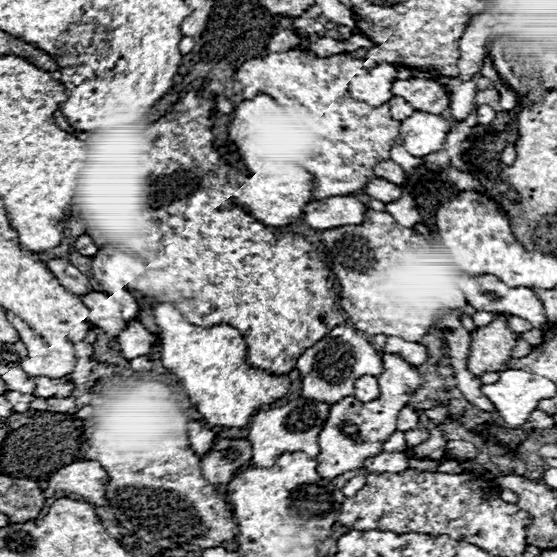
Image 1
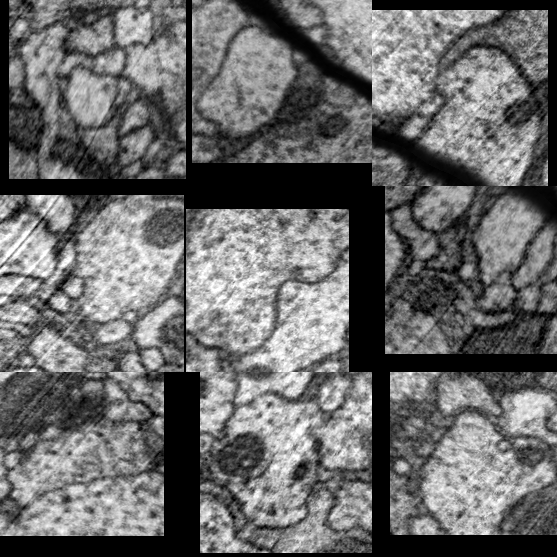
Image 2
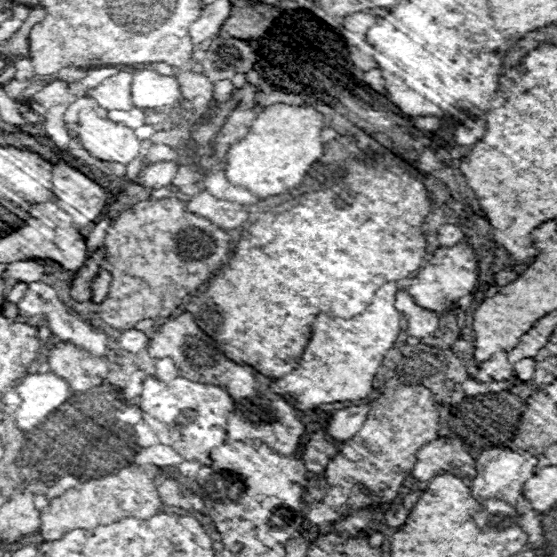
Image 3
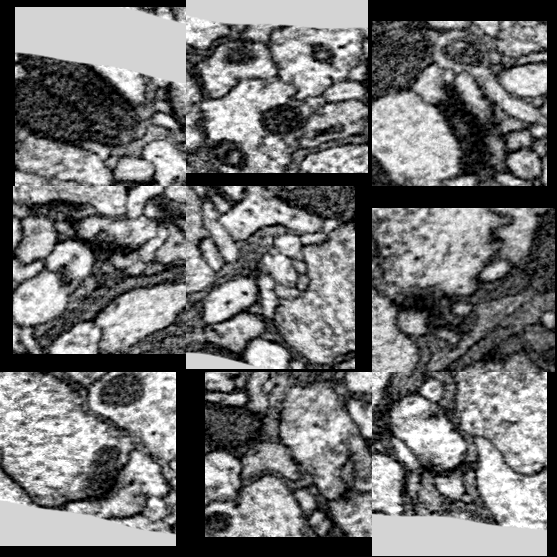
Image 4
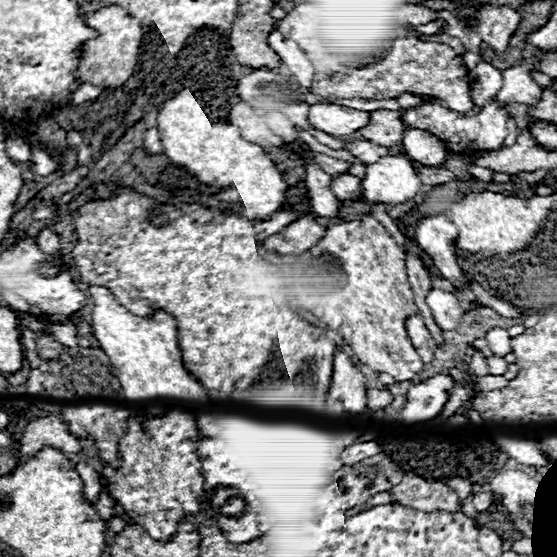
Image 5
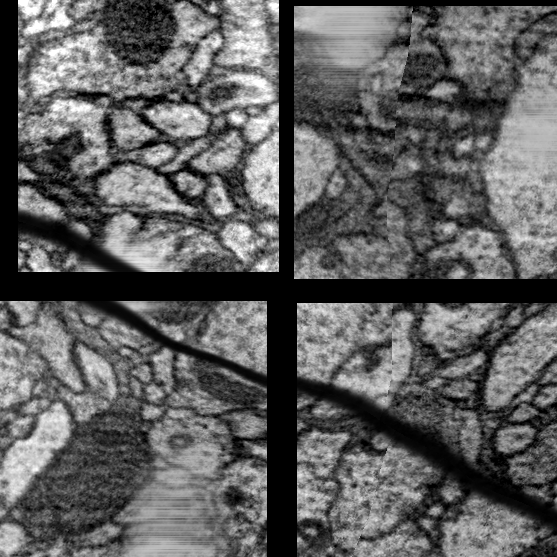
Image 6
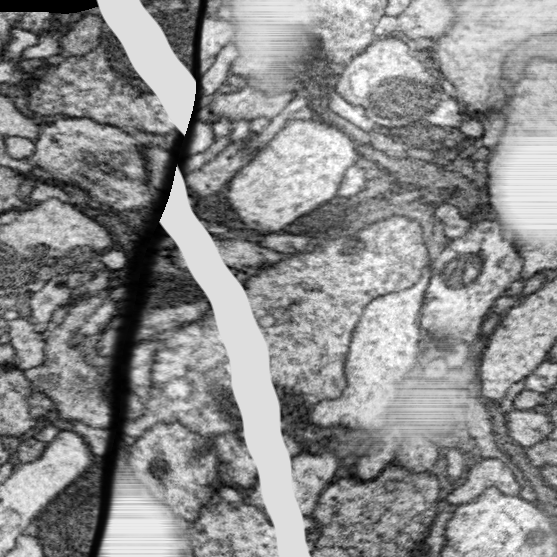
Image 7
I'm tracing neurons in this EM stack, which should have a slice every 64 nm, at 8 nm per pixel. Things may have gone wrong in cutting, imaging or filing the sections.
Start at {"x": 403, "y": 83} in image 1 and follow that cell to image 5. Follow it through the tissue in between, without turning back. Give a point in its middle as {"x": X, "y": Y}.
{"x": 386, "y": 128}

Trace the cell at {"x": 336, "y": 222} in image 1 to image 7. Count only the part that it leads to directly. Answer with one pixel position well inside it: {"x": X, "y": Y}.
{"x": 243, "y": 255}

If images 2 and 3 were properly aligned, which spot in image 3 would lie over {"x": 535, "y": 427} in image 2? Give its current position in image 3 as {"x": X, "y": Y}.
{"x": 507, "y": 492}

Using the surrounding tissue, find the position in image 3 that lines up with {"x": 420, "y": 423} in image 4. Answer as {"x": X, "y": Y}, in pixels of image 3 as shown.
{"x": 456, "y": 261}

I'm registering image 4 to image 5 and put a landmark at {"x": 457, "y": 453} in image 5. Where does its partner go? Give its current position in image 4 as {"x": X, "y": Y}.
{"x": 92, "y": 122}

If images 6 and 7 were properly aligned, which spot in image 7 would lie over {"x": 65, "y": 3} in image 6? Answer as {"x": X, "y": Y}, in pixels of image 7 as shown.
{"x": 58, "y": 31}

